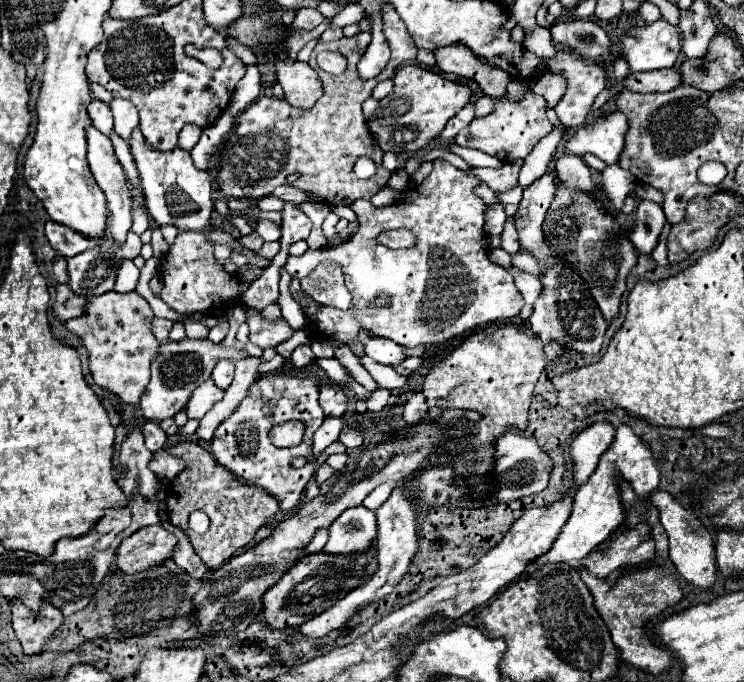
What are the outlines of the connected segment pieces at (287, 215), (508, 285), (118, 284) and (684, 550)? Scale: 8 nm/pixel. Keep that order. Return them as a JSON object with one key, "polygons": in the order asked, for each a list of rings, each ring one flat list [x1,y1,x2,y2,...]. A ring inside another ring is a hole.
{"polygons":[[[285,202,281,214,283,214,283,224,281,224,281,228,283,228,283,238,281,238,283,252,279,254,279,258,281,258,279,266,283,266,283,258,287,258,287,248,299,240,307,240,307,236,311,232,311,220,303,210,299,210,299,206]],[[445,158,433,160,433,170,431,174,417,184,417,188,411,188,409,192,403,192,393,204,375,208,369,200,357,200,353,202,353,212,357,218,361,218,359,232,353,235,344,244,329,249,327,247,319,250,308,249,303,256,289,256,287,260,287,272,293,276,289,290,291,296,301,304,305,310,305,292,301,288,301,282,297,278,305,278,319,262,323,260,341,260,345,286,351,292,351,308,349,310,339,310,333,306,319,306,321,310,313,318,313,336,317,338,335,338,343,344,349,346,349,350,361,358,365,354,363,342,359,340,359,330,367,330,371,336,377,338,389,338,405,348,415,348,421,344,441,344,447,342,455,336,461,336,473,328,481,328,487,324,495,322,505,322,513,320,519,316,519,310,523,308,523,296,515,288,513,276,493,264,489,260,489,242,487,234,483,230,485,226,485,202,475,194,475,188,483,184,481,178,475,178,473,174,455,168,449,164],[389,228,407,228,417,236,417,246,409,250,391,250,387,246,377,246,375,238,379,232,389,230]],[[121,260,119,270,117,270,117,280,115,280,115,292,125,294,125,292,133,292,139,280,139,268,131,262,131,260]],[[657,490,653,492,651,500,659,508,661,524,669,536,669,556,677,572,699,590,713,588,717,580,717,562,715,562,715,548,713,548,711,532,707,532,707,528,701,524,701,520,697,520,697,516,693,516,691,510,677,504,669,492]]]}

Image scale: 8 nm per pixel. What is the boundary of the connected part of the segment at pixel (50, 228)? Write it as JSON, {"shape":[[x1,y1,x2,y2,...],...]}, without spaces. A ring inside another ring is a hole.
{"shape":[[51,220,45,224,45,236,47,236,51,248,57,250,65,258,77,256,77,254,93,248,93,244,95,244,93,240,83,238,79,232,73,232,71,228,51,222]]}

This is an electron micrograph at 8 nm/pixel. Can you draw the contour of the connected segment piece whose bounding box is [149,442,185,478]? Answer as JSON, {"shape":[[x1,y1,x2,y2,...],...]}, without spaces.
{"shape":[[165,442,151,458,149,462,149,470,153,470,159,478,175,478,183,468,185,468,185,462,181,460,175,460,169,450,167,450,169,442]]}

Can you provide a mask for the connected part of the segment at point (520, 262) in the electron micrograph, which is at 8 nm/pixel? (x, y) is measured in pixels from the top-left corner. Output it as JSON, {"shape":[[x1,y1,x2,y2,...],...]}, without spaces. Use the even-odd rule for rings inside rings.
{"shape":[[523,252,515,254,515,256,513,256,513,264,515,264,517,268,521,268,521,270,533,274,533,276,537,276,537,278,541,276,541,268,537,266,537,260,535,260,531,254,523,254]]}

